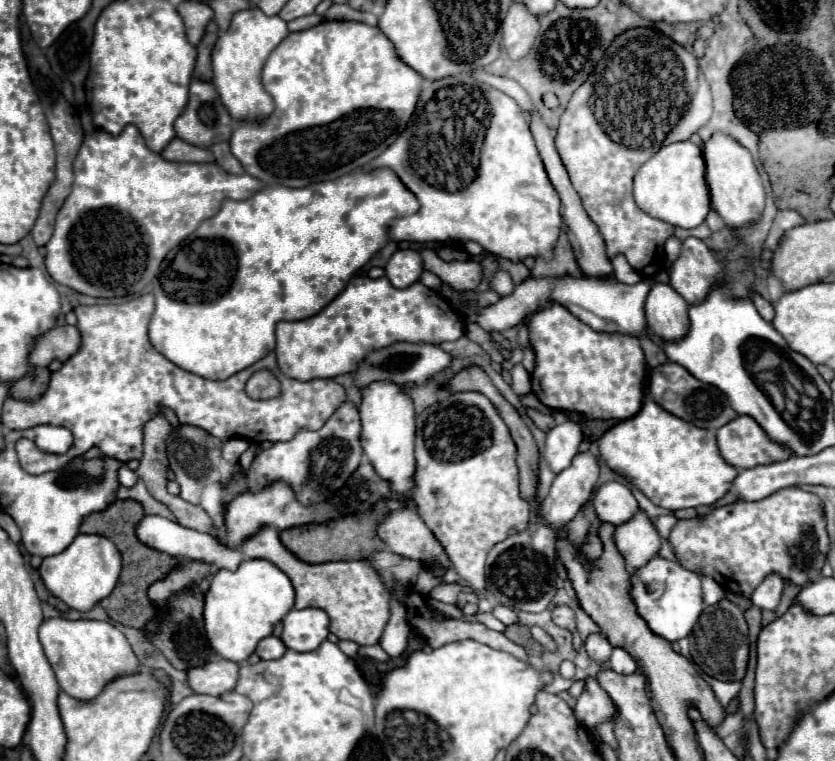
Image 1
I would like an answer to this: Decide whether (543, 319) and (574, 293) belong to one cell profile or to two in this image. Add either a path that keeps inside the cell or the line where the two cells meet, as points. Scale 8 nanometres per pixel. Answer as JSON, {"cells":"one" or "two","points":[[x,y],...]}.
{"cells":"two","points":[[528,319],[537,312],[537,309],[541,309],[541,307],[549,303],[557,302],[568,308],[574,316],[577,316],[584,322]]}

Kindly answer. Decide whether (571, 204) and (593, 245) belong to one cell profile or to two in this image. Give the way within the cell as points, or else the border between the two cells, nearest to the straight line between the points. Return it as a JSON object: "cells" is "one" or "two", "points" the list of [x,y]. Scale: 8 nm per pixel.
{"cells":"one","points":[[576,228]]}

